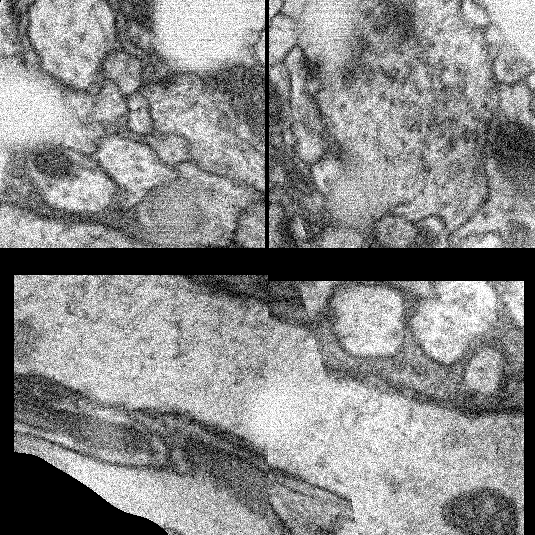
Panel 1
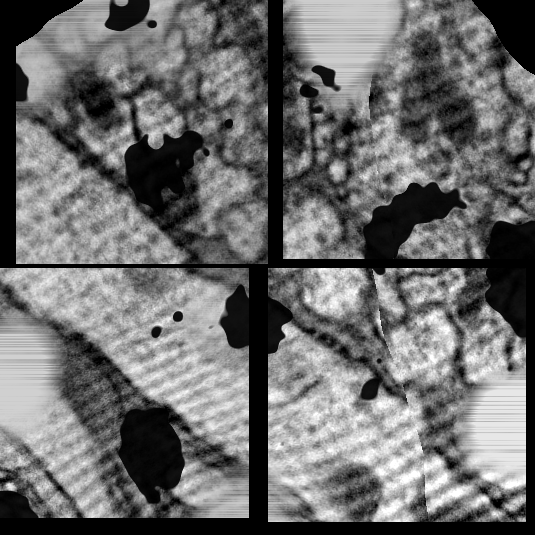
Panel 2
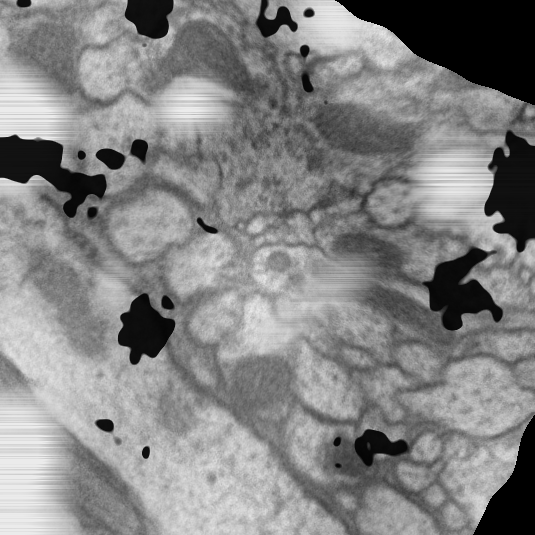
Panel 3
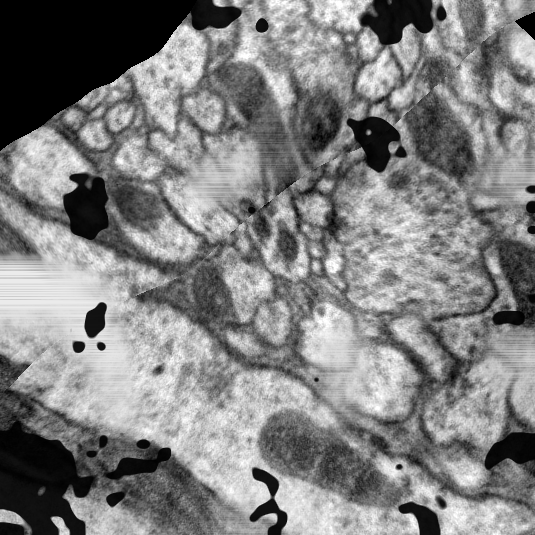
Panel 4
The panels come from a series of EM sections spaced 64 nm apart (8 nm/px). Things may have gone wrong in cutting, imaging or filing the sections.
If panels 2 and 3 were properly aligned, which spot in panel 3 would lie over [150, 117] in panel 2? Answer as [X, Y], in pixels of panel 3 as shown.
[340, 400]

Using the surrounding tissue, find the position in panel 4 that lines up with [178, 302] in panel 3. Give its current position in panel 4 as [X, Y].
[295, 353]

